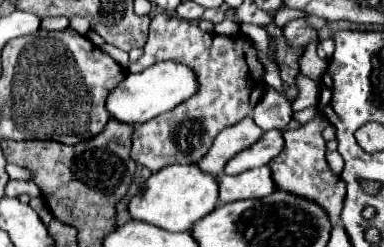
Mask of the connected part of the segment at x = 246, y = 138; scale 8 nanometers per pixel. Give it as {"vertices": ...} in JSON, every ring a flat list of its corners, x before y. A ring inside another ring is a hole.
{"vertices":[[245,117,243,121,235,123,233,127,223,129,223,133,219,133,219,137,215,137,215,145,211,147,211,151,207,153,207,157,203,157,203,161,199,161,199,167,207,173,213,175,221,175,227,161,231,157,235,157,241,149,251,147,251,143,257,143,257,139,261,139,263,129,259,129,253,121,253,117]]}

